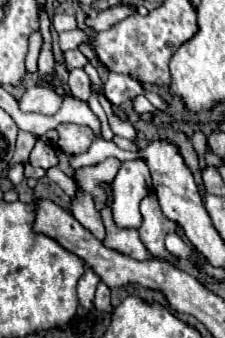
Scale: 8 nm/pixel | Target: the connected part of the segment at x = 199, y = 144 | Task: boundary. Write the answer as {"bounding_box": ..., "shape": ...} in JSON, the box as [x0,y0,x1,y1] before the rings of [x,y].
{"bounding_box":[191,130,207,171],"shape":[[[200,130],[196,131],[191,138],[193,148],[198,156],[199,161],[199,168],[204,171],[206,169],[206,162],[204,159],[204,153],[206,152],[207,147],[207,141],[206,136],[204,133]]]}

